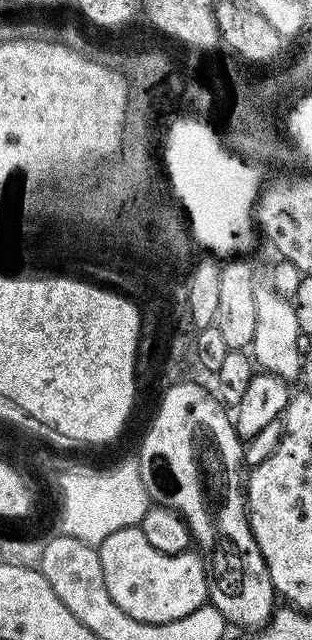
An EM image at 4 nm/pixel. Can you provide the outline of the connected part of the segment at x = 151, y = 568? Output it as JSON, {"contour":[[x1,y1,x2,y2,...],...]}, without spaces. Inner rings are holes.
{"contour":[[133,525,118,529,102,541,98,550,102,561,102,577,106,577,106,589,114,601,117,612,137,619,139,623,169,623,178,621,190,613,201,610,210,599,210,578,203,554,187,549,176,554,159,552,150,545,146,533]]}

